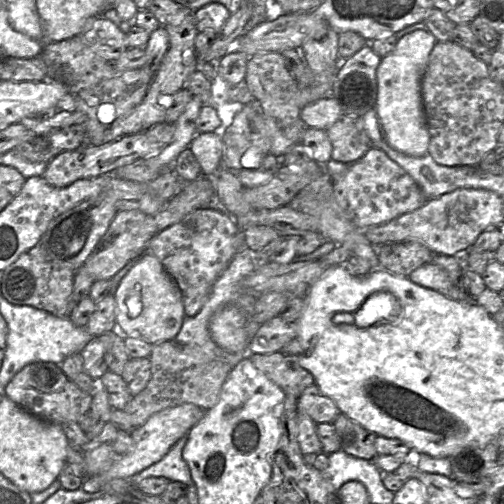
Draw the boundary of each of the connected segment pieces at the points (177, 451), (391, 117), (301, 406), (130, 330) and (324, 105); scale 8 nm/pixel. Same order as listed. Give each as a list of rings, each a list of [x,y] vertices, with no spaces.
[[[188,434],[184,435],[157,463],[124,479],[130,479],[131,483],[139,483],[141,480],[150,477],[164,477],[172,482],[182,482],[185,485],[196,486],[191,477],[189,466],[182,457],[187,438]]]
[[[417,30],[400,38],[394,50],[381,58],[376,71],[375,109],[388,144],[408,156],[428,154],[430,133],[421,98],[421,79],[437,40],[430,31]]]
[[[314,383],[307,387],[297,400],[297,412],[305,413],[317,424],[332,423],[341,413],[335,402]]]
[[[141,255],[114,290],[116,328],[126,336],[137,335],[152,345],[174,340],[186,317],[182,294],[156,257]]]
[[[330,97],[322,98],[300,110],[300,119],[307,127],[326,131],[344,115],[339,103]]]

